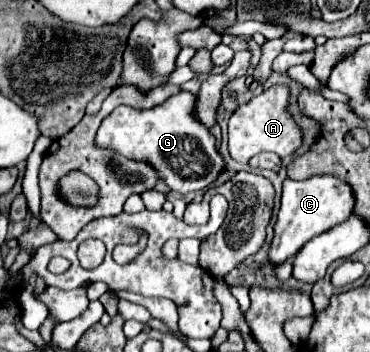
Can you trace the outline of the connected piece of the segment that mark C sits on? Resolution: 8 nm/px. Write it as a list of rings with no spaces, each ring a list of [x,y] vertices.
[[[316,175],[306,181],[286,179],[282,191],[282,205],[274,225],[274,239],[268,251],[270,261],[274,261],[274,265],[280,265],[282,261],[294,257],[306,241],[346,221],[352,215],[352,207],[354,207],[354,195],[350,185],[332,175]]]

